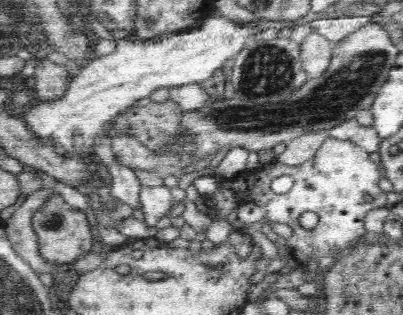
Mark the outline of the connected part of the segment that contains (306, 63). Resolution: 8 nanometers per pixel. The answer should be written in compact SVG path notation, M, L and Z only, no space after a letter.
M311 33L300 44L300 59L308 78L324 74L332 58L333 44L324 36Z

